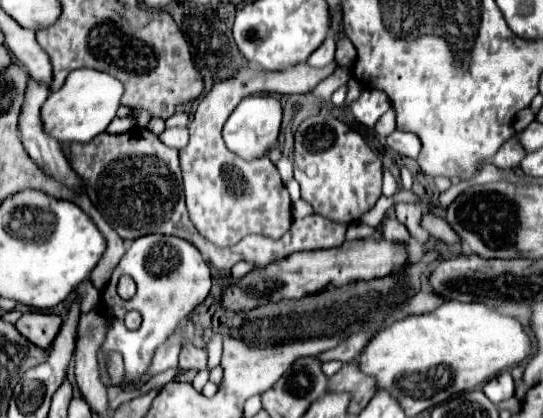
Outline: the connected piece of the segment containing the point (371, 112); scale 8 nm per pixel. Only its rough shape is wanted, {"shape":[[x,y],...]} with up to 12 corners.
{"shape":[[375,88],[363,94],[351,108],[357,122],[371,128],[391,108],[385,92]]}

